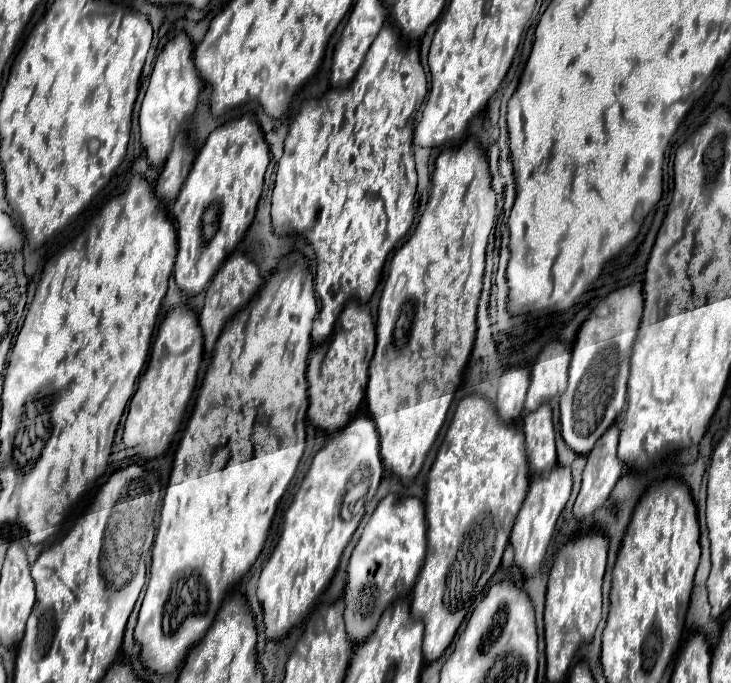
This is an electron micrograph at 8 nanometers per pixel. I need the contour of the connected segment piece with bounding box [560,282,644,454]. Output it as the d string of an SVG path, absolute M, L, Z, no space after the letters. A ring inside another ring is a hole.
M632 282L610 292L582 324L570 362L568 390L560 396L562 438L576 454L588 454L596 440L614 424L626 404L626 380L630 370L630 352L642 320L642 284Z

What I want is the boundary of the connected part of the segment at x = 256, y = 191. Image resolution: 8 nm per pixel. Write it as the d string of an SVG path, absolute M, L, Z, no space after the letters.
M252 114L222 124L208 136L176 202L172 204L172 214L178 226L174 278L184 294L200 294L242 240L254 220L268 162L268 144L264 144L264 134Z

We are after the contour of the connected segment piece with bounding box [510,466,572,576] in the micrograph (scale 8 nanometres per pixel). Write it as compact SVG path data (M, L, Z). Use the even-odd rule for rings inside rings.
M556 466L546 478L542 478L542 476L532 478L528 496L526 496L522 508L520 508L520 514L516 518L516 524L514 524L514 530L512 530L512 536L510 536L510 542L512 542L514 552L516 552L514 562L520 570L524 570L524 574L532 576L540 570L542 560L544 560L546 550L548 550L548 544L552 540L554 528L556 528L556 520L558 520L560 512L564 510L564 506L570 498L570 492L572 492L570 468Z

